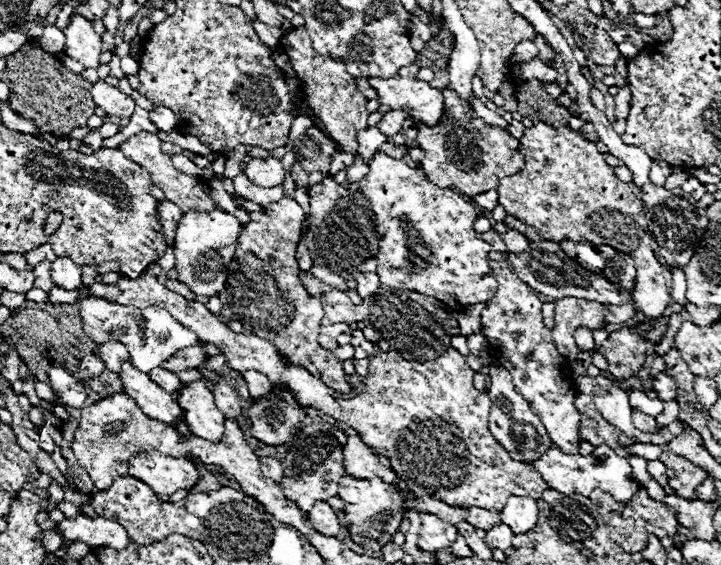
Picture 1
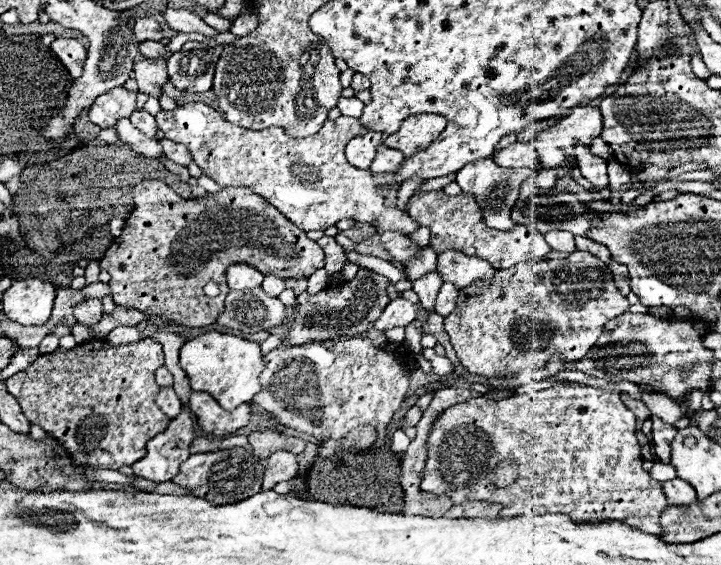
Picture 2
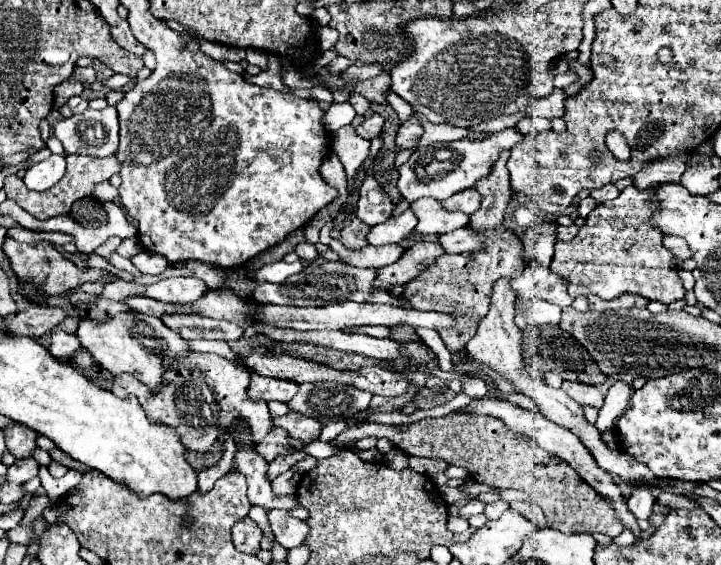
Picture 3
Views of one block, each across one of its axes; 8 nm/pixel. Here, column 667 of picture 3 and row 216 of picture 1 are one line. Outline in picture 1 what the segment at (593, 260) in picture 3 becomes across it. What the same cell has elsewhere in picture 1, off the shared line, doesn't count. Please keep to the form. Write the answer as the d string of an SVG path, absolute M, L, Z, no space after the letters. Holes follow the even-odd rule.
M284 196L280 202L268 204L262 214L248 212L248 216L250 222L242 228L242 234L236 242L234 260L228 266L228 306L244 324L244 332L274 342L280 354L294 362L294 365L306 366L304 362L312 362L308 364L308 372L312 376L318 376L334 392L346 394L350 384L346 382L342 362L318 344L320 320L324 316L322 304L306 292L298 276L300 268L296 262L296 244L300 240L300 224L305 218L302 206L294 198Z

